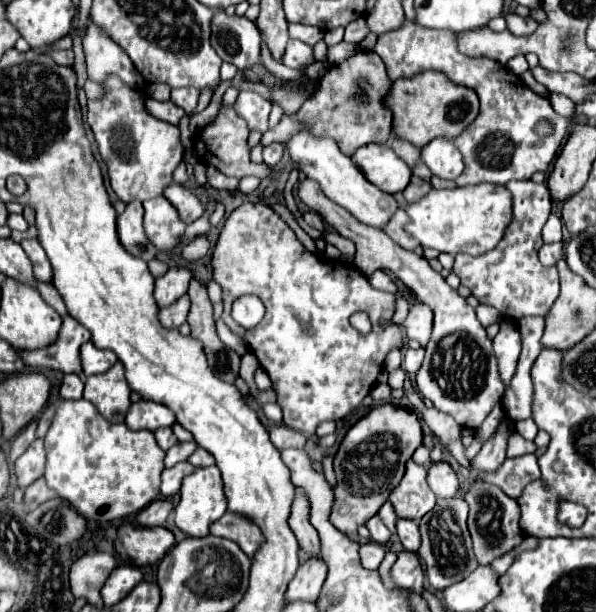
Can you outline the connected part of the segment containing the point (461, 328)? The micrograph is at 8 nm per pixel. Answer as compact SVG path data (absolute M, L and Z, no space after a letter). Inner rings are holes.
M304 178L298 186L298 196L308 208L318 212L336 232L356 244L358 252L354 256L354 262L360 272L370 276L374 270L390 270L416 294L422 304L432 308L434 332L426 346L424 364L416 374L416 388L424 398L430 398L438 410L450 414L460 426L478 428L490 414L492 406L502 398L504 386L500 382L498 362L492 352L492 340L486 336L486 328L478 322L474 308L466 300L462 300L462 296L454 288L450 288L436 270L432 270L424 256L416 256L414 252L400 248L382 230L358 222L354 216L342 210L342 206L328 200L314 180Z

